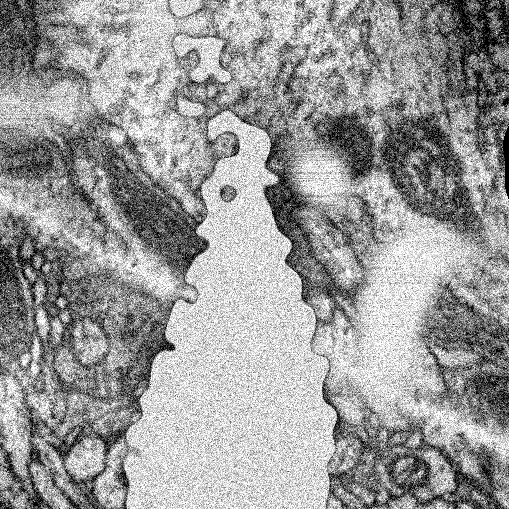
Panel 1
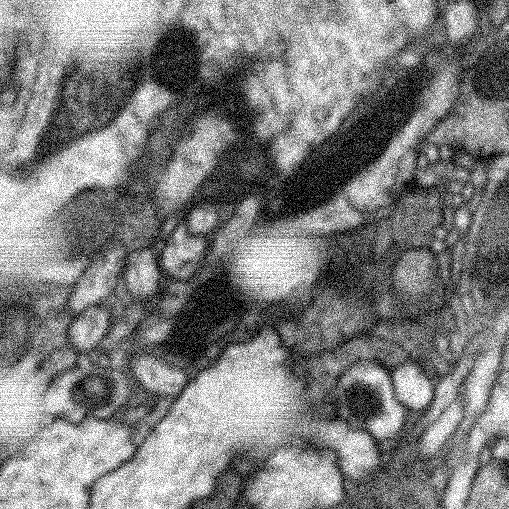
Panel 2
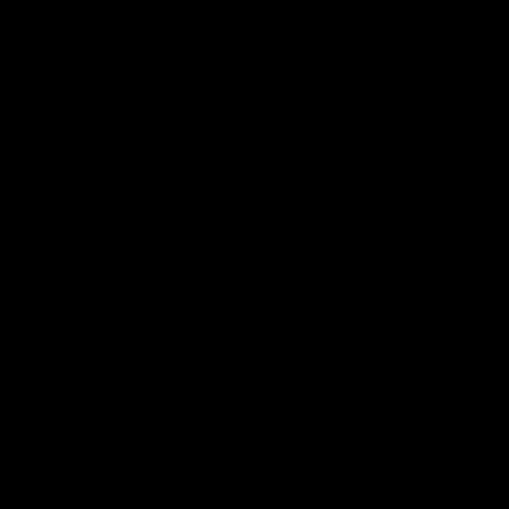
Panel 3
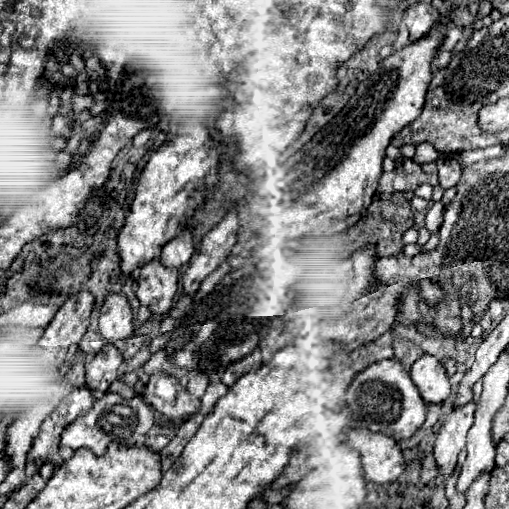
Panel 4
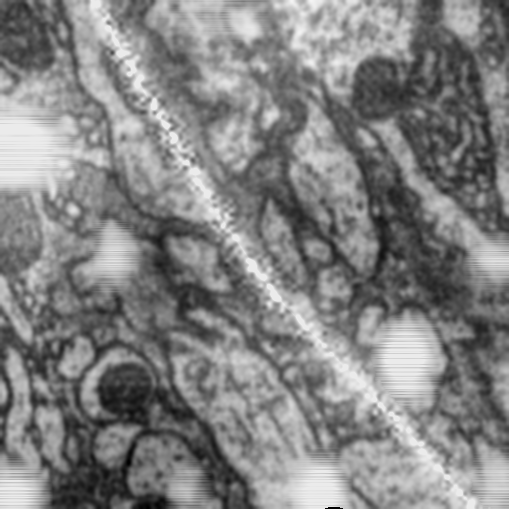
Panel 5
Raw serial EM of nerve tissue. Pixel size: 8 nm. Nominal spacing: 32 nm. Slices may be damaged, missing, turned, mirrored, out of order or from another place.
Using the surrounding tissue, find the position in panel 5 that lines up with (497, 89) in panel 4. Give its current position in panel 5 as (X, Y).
(4, 53)

